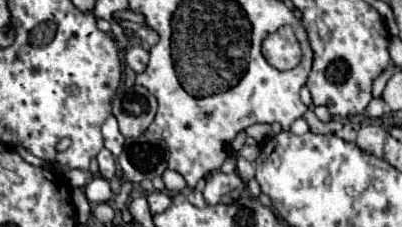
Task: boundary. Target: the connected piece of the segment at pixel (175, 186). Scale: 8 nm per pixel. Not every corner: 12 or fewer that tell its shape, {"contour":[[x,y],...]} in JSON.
{"contour":[[166,170],[162,178],[170,192],[188,188],[180,172]]}

